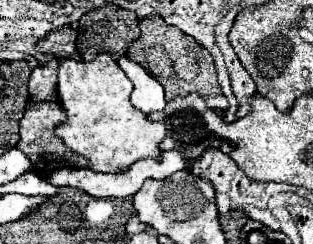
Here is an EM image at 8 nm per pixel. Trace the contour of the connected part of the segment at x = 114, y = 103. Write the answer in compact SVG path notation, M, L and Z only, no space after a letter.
M99 54L93 62L59 62L59 104L67 112L67 122L55 128L55 134L77 154L91 162L97 172L123 172L133 162L159 156L159 142L165 138L161 122L149 122L147 116L129 102L133 82L109 54Z

